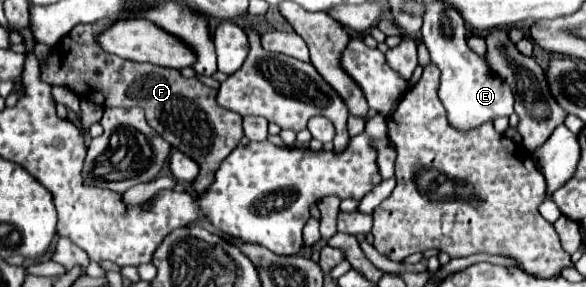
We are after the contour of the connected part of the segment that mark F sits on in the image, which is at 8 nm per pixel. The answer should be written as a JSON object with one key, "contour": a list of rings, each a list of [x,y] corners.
{"contour":[[[99,20],[85,26],[75,26],[67,38],[65,46],[59,40],[45,62],[39,64],[41,80],[51,86],[79,88],[79,82],[87,84],[87,100],[101,108],[131,108],[141,106],[145,110],[145,118],[149,126],[161,134],[173,148],[185,152],[195,162],[199,162],[201,172],[191,184],[195,192],[203,192],[217,172],[219,164],[235,150],[243,138],[241,116],[217,104],[217,90],[205,86],[197,78],[183,78],[179,70],[161,68],[155,64],[139,64],[131,60],[123,60],[113,56],[101,48],[97,42],[97,34],[109,28],[115,20]]]}

